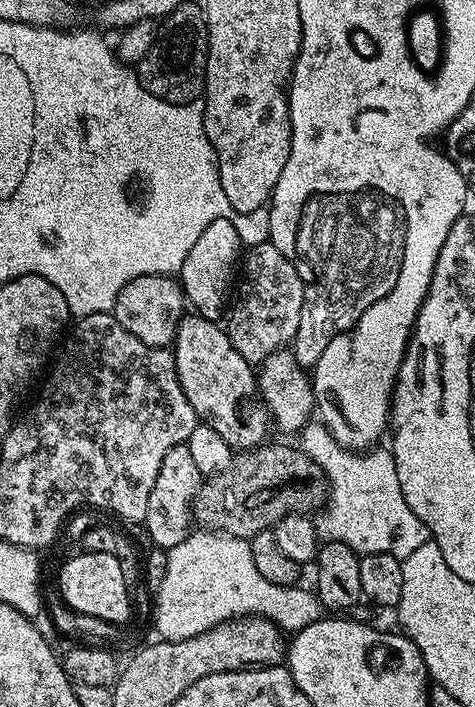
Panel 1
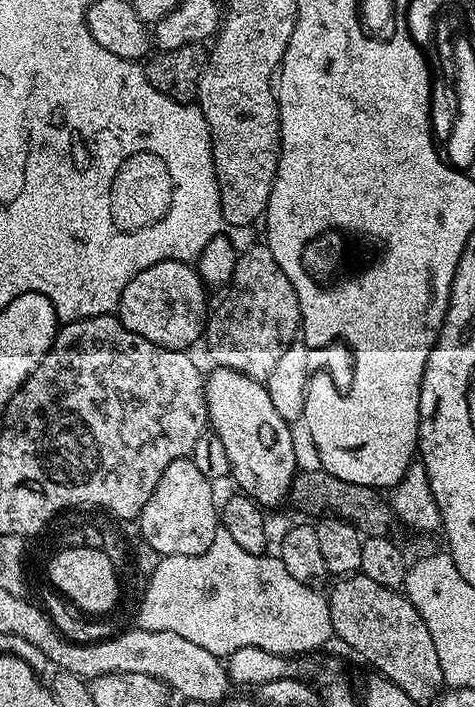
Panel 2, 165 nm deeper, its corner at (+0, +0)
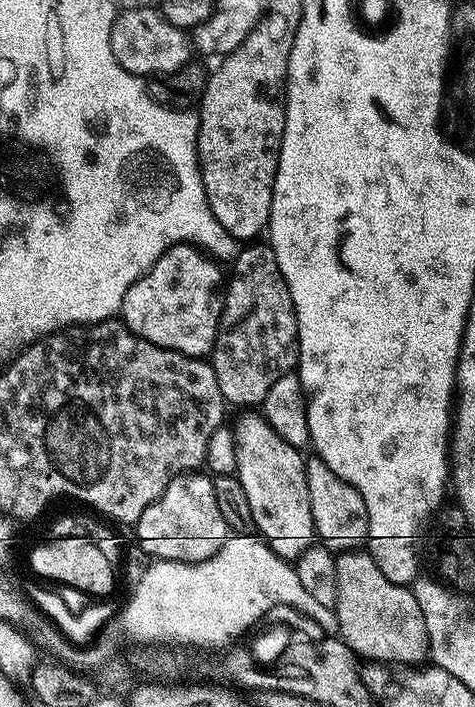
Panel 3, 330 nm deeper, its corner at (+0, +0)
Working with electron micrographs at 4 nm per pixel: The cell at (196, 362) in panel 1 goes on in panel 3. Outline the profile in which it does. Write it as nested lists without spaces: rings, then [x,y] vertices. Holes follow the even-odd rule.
[[[252,414],[241,415],[244,417],[234,424],[238,450],[235,477],[240,480],[250,502],[255,531],[272,547],[274,554],[295,562],[313,546],[316,531],[310,514],[310,490],[306,486],[306,456],[281,439],[263,415],[248,415]]]

